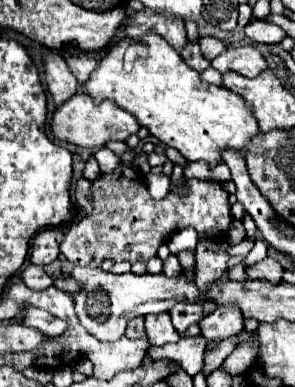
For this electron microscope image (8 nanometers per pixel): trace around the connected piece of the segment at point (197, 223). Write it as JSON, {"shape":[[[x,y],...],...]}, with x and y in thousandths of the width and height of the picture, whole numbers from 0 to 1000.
{"shape":[[[407,421],[380,447],[339,452],[312,473],[312,525],[319,550],[251,576],[203,633],[203,649],[251,685],[292,685],[312,669],[325,669],[332,685],[353,669],[427,669],[441,680],[502,674],[508,664],[529,664],[542,633],[590,597],[658,587],[671,607],[766,618],[786,576],[773,499],[732,468],[644,463],[631,468],[631,504],[569,499],[536,519],[502,499],[502,483],[488,463],[468,457],[468,442],[434,421]]]}

